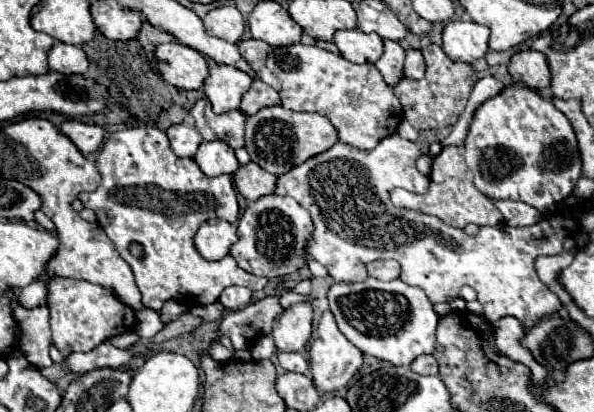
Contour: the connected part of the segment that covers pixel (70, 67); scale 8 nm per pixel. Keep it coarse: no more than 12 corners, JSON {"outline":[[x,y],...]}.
{"outline":[[56,42],[50,70],[84,74],[88,58],[80,46]]}

